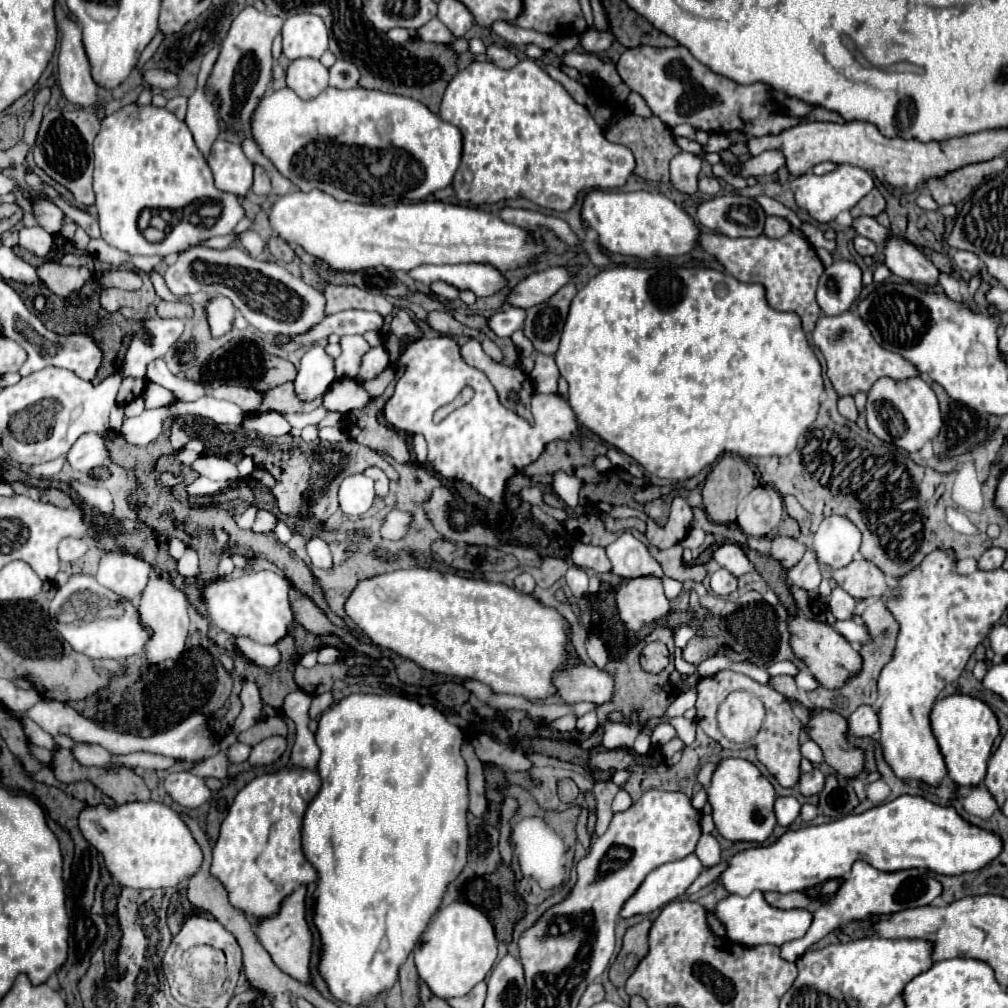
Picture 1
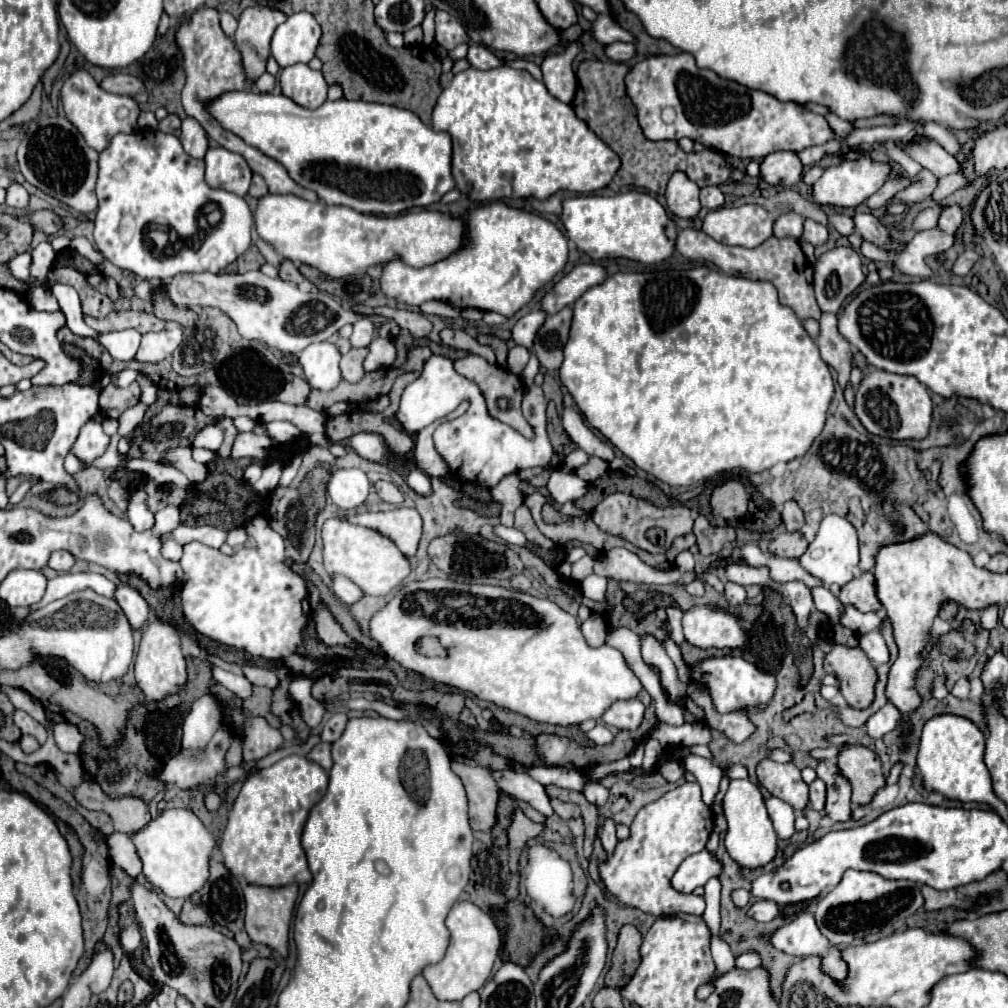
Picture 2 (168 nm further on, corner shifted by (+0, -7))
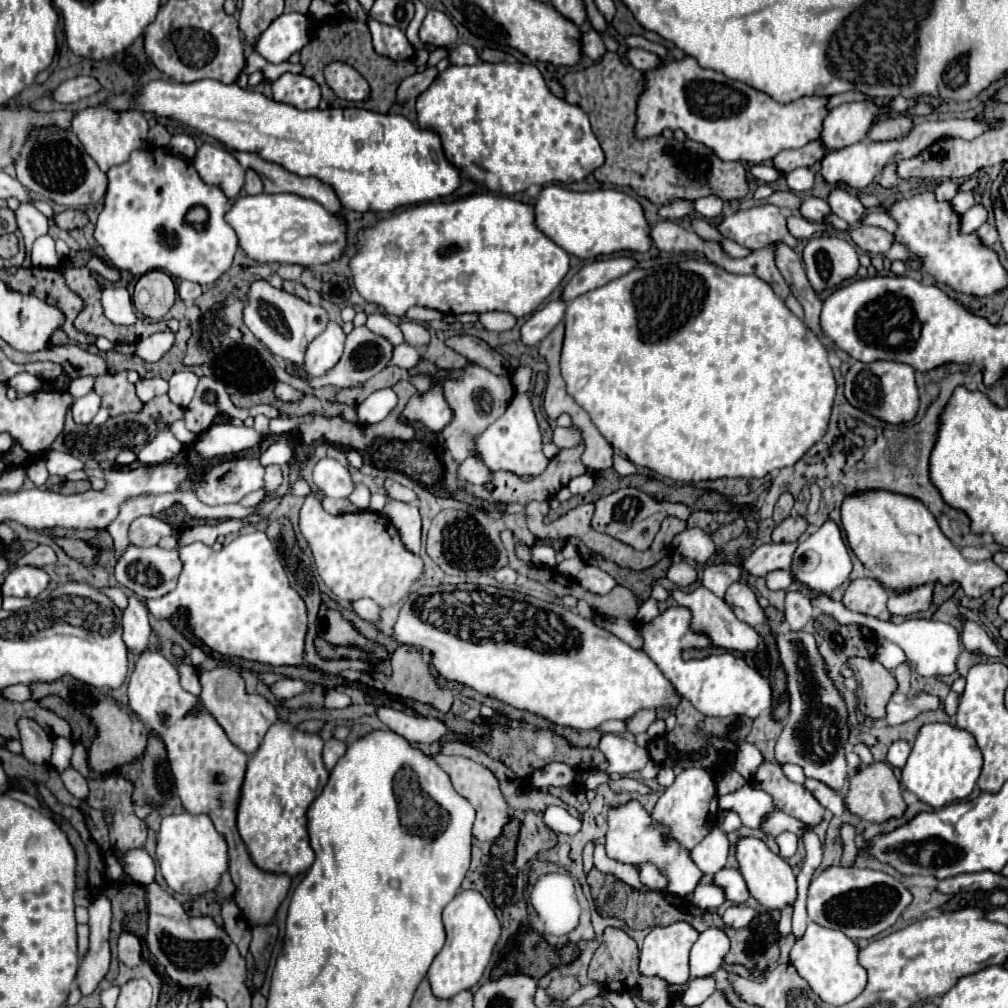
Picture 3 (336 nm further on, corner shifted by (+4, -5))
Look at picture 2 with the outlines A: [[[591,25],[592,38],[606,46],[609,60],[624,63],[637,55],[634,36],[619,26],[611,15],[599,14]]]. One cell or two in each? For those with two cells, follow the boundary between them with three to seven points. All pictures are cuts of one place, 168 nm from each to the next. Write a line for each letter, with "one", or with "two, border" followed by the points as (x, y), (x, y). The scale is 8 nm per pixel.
A: two, border (634, 43), (614, 41), (606, 47)

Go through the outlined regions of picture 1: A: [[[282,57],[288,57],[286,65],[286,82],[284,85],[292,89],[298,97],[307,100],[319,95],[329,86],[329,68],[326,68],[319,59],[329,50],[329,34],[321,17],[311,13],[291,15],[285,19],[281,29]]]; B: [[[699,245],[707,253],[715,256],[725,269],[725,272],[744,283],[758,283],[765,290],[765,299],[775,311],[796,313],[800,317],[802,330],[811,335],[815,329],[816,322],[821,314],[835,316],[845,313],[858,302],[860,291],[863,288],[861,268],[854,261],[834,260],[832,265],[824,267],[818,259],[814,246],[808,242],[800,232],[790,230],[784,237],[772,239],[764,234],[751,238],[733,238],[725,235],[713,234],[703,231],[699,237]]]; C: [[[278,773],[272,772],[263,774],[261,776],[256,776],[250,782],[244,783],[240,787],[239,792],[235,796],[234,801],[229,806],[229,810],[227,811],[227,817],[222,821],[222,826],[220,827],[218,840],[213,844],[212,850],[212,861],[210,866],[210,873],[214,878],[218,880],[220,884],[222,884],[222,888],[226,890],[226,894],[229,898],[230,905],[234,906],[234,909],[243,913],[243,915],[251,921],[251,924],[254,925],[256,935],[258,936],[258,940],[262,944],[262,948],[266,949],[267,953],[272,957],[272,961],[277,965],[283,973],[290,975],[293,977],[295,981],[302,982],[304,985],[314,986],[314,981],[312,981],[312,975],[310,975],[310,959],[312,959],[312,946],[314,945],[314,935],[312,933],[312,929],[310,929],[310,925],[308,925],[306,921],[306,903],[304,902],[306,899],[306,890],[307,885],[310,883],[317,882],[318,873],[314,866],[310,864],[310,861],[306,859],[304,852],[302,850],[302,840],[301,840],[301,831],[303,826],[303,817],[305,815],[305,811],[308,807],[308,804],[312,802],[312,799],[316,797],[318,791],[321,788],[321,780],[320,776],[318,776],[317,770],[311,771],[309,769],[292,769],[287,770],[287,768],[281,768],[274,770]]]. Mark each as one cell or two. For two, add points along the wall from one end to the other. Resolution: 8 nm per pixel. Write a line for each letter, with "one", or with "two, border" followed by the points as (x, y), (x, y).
A: two, border (318, 59), (299, 57), (288, 62)
B: two, border (825, 267), (819, 276), (815, 290), (815, 300), (822, 312)
C: two, border (305, 886), (301, 884), (288, 894), (279, 903), (276, 913), (260, 918), (253, 924)

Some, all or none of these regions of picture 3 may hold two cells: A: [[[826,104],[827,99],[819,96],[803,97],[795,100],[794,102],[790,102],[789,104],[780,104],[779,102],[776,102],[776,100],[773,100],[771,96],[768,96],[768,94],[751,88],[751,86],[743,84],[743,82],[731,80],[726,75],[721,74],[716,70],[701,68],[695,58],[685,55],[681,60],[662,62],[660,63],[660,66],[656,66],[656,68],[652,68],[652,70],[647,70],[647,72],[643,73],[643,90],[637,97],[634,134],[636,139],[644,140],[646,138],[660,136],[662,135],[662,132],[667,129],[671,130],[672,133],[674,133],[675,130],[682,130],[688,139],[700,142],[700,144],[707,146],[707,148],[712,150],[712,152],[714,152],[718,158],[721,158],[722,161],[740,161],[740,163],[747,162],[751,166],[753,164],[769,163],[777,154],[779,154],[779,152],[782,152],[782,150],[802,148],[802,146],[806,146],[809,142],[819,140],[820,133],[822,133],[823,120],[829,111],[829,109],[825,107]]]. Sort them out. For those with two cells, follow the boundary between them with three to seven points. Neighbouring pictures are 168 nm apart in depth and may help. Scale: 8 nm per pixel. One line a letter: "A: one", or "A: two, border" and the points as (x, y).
A: one

